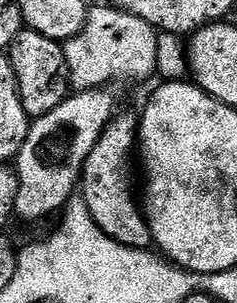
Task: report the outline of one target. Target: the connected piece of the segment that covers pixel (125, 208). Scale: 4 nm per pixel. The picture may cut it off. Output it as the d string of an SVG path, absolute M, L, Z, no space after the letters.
M118 111L103 130L99 142L95 142L95 150L87 154L87 162L81 171L79 192L85 197L91 218L95 218L99 230L103 230L107 238L123 246L148 249L153 244L153 235L138 197L137 200L133 197L133 172L129 169L129 163L135 160L138 144L138 113Z

